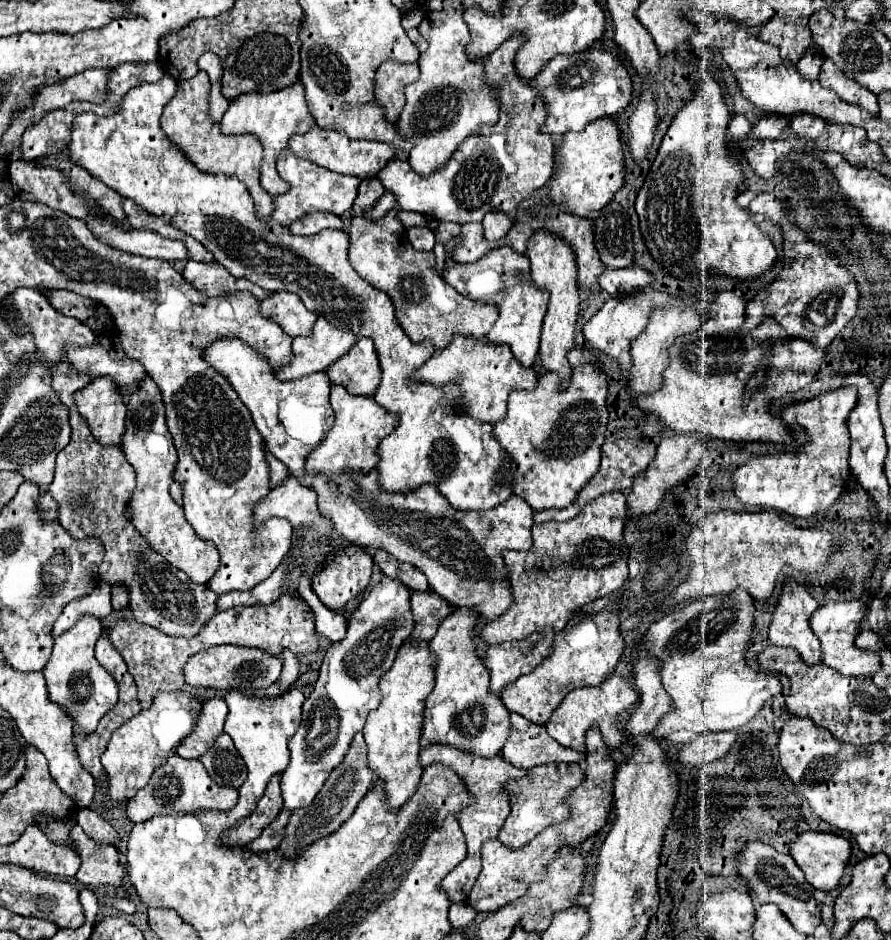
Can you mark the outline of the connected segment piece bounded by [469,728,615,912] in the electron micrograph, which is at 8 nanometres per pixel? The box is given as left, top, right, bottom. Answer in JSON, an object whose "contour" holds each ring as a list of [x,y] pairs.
{"contour":[[[591,728],[587,732],[587,758],[583,766],[583,782],[571,790],[571,794],[565,798],[565,804],[569,804],[569,818],[561,824],[553,824],[545,828],[541,834],[537,834],[531,842],[525,846],[513,850],[499,840],[489,840],[481,848],[481,860],[483,868],[479,872],[477,882],[471,888],[469,894],[469,906],[477,912],[497,912],[505,904],[517,900],[527,892],[529,884],[537,882],[546,873],[549,864],[549,855],[565,846],[579,846],[583,840],[593,836],[597,830],[605,826],[607,820],[607,808],[611,806],[611,794],[613,794],[613,776],[615,776],[615,762],[611,760],[609,750],[605,748],[601,734],[597,728]]]}

